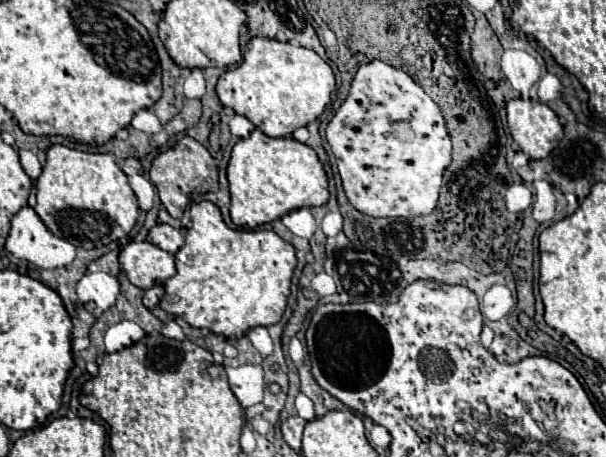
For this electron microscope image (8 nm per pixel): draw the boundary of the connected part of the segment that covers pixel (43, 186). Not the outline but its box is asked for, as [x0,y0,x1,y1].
[34,145,138,247]

